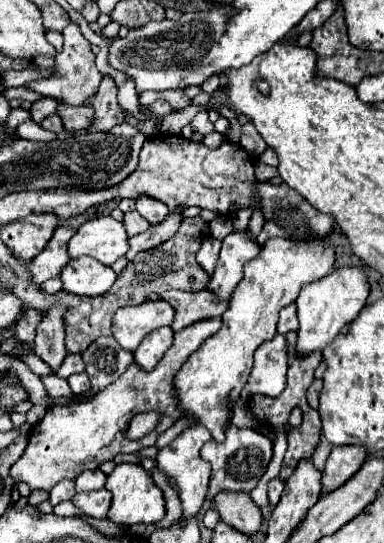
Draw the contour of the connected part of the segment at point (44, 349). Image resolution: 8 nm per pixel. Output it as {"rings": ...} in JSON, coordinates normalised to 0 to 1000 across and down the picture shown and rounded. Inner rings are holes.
{"rings":[[[143,562],[128,573],[128,580],[96,599],[96,621],[86,628],[91,654],[107,657],[128,672],[133,687],[148,687],[148,680],[159,676],[159,665],[174,654],[169,635],[164,635],[169,602],[164,602],[159,576],[164,576],[164,565]]]}

